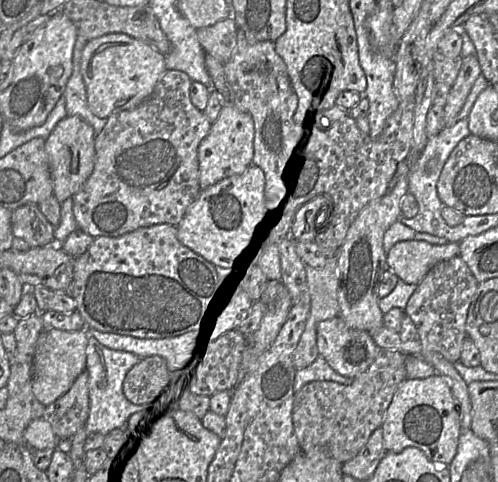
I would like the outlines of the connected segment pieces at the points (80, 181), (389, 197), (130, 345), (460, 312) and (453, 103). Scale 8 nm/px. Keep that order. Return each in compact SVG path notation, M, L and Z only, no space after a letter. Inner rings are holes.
M78 116L60 120L45 140L45 152L53 183L53 194L62 203L73 198L91 175L95 164L93 128Z
M408 176L400 178L393 189L365 206L351 225L343 245L339 248L338 270L339 317L356 330L369 332L383 325L383 313L379 308L377 294L381 276L387 268L386 254L383 247L385 231L400 220L401 200L409 192Z
M86 328L88 334L101 345L116 351L135 354L140 358L160 356L164 359L168 374L180 372L200 357L204 347L198 343L197 330L163 339L139 339L132 336L100 332Z
M460 256L437 263L416 285L404 313L414 322L425 351L439 353L451 363L459 361L467 337L465 323L468 309L478 285L479 282Z
M477 55L463 58L458 77L451 86L451 91L444 106L445 128L452 127L476 81L481 75L481 66Z

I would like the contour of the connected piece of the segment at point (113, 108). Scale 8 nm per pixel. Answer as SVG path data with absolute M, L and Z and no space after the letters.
M109 33L88 41L80 59L88 107L95 116L102 119L139 106L153 93L166 70L164 54L123 33Z

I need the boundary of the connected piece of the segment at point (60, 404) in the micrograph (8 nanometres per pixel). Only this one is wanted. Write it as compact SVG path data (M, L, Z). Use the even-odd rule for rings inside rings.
M85 369L65 394L46 407L42 416L59 440L57 447L67 454L71 438L84 427L89 416L87 383L88 372Z

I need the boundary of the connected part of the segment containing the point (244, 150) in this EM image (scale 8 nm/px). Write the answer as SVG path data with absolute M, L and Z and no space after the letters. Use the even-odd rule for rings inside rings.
M225 103L198 148L201 189L214 185L225 178L242 174L252 164L254 136L255 124L252 115L234 103Z

